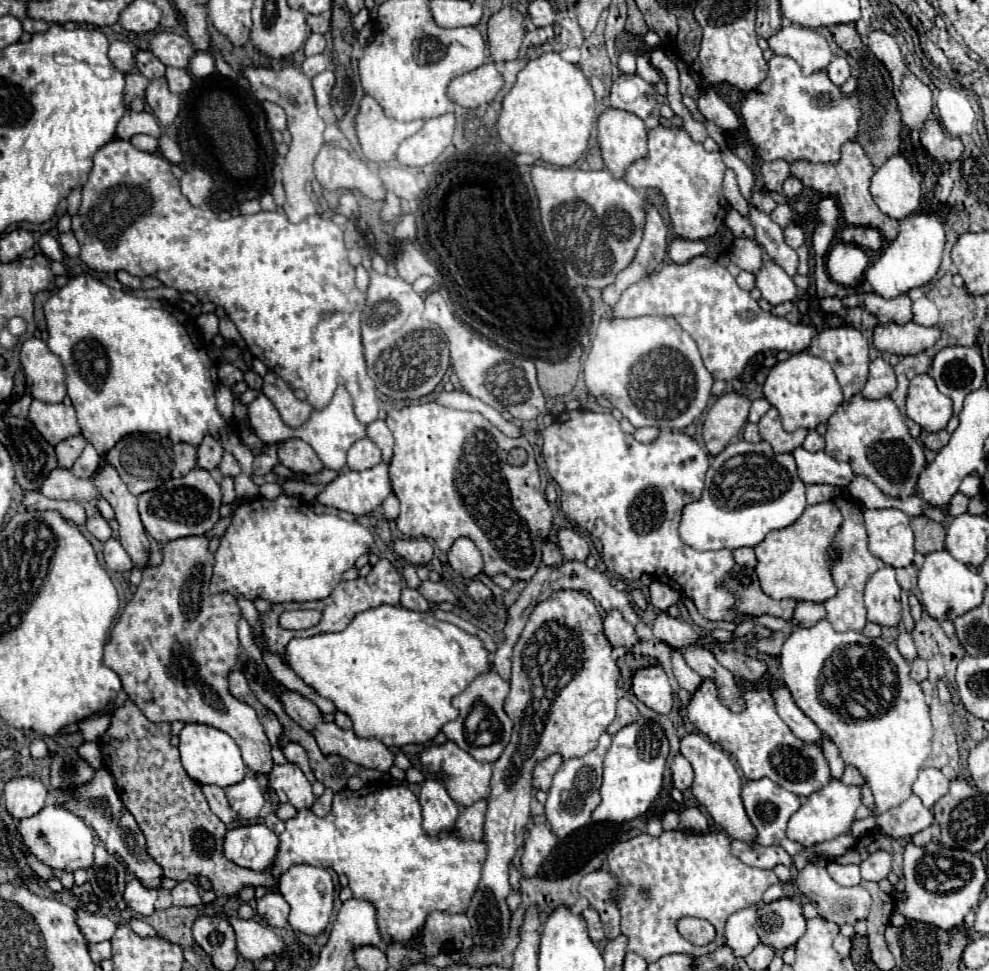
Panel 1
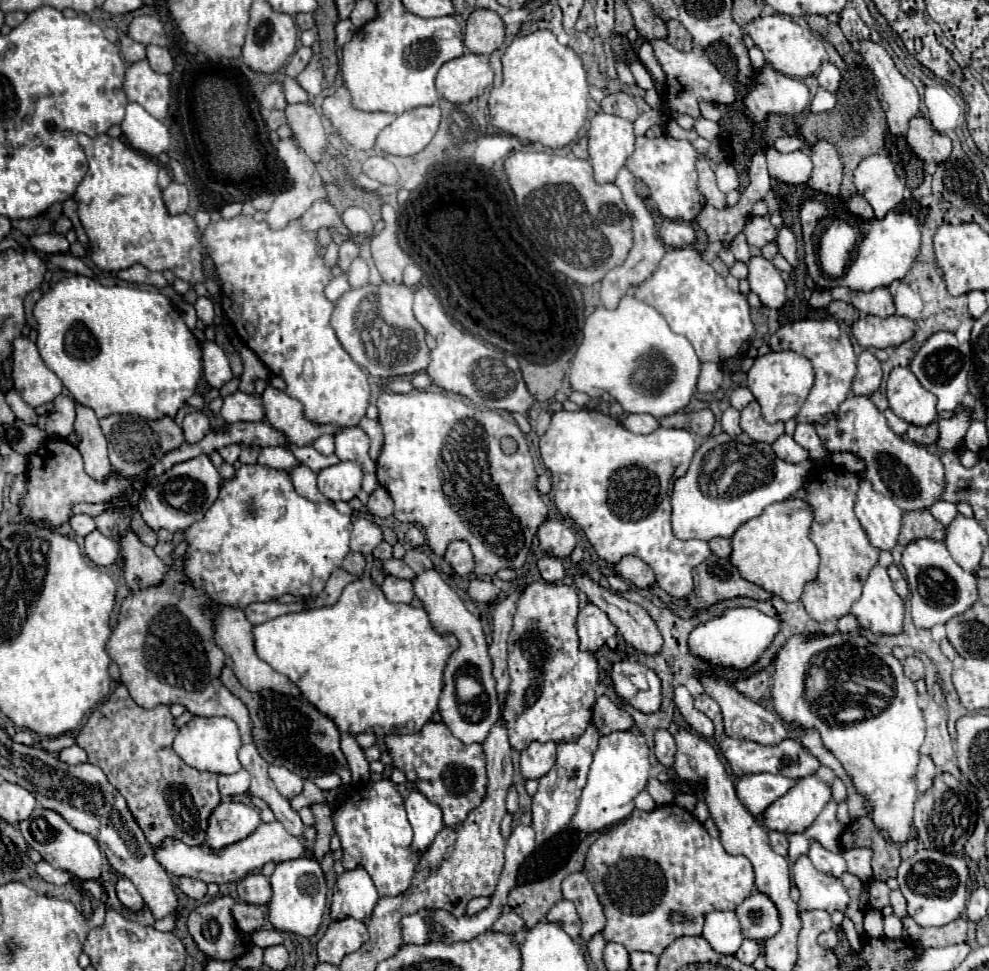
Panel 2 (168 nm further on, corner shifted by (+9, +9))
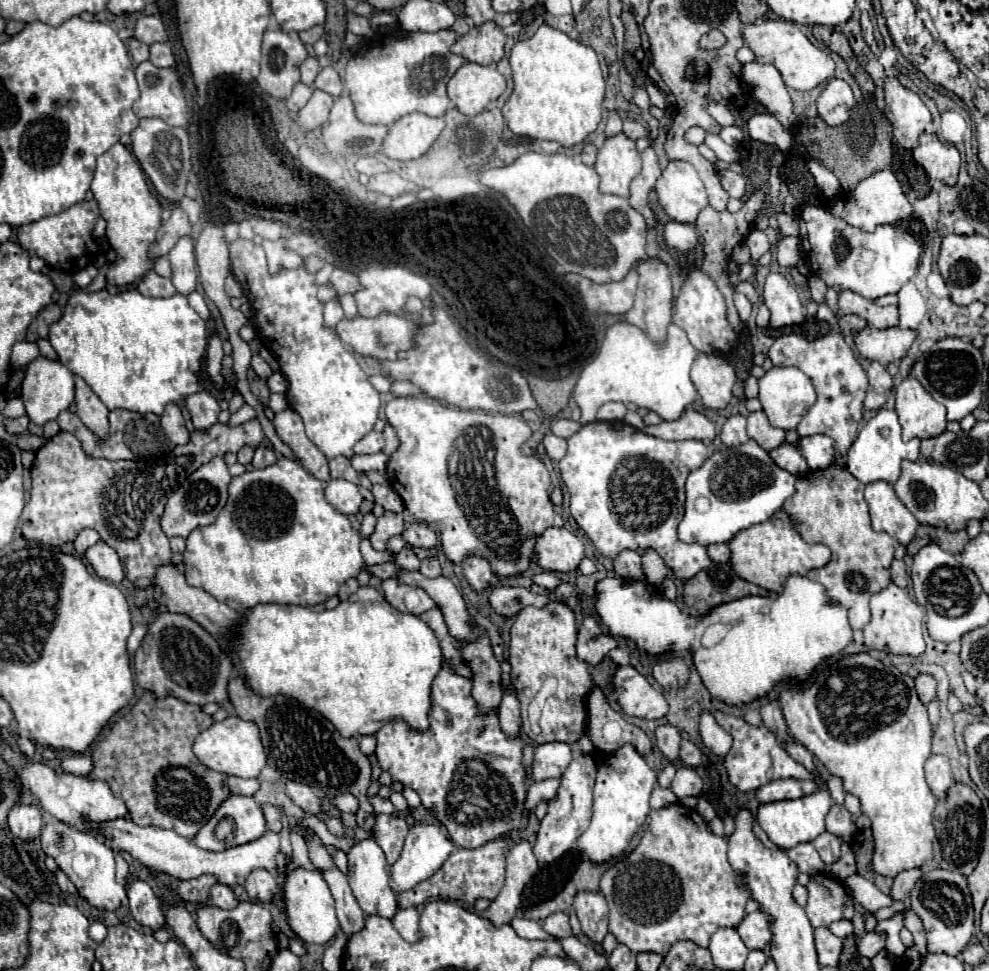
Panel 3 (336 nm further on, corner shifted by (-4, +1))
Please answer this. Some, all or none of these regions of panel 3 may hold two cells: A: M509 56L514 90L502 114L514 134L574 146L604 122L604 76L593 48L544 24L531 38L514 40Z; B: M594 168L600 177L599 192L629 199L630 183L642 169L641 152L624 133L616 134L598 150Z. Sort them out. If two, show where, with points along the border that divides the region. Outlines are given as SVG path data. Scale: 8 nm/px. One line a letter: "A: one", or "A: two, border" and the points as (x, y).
A: one
B: one

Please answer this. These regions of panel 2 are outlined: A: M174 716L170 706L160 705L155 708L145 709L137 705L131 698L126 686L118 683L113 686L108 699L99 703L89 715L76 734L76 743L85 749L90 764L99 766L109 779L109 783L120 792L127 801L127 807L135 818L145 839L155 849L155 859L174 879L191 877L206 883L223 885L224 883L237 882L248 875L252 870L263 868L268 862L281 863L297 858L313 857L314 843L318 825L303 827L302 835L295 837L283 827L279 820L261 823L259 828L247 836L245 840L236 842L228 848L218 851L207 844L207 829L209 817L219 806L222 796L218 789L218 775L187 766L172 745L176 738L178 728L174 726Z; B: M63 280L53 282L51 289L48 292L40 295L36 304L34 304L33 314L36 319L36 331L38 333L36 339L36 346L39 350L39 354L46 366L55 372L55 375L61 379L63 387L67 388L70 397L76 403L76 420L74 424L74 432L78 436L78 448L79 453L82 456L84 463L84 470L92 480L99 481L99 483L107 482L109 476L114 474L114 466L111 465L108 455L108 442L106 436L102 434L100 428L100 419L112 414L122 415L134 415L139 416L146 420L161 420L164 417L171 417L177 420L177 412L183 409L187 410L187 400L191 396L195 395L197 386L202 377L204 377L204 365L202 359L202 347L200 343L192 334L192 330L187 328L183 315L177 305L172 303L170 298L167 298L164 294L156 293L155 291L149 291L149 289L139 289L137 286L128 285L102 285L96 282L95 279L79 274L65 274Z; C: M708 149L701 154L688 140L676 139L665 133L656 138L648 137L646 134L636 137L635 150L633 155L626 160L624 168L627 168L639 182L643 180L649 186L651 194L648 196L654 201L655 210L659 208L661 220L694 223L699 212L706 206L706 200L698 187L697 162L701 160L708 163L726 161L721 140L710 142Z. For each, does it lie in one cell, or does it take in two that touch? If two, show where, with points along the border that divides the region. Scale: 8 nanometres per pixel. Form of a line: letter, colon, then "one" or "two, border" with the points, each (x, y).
A: two, border (155, 849), (170, 836), (181, 840), (187, 845), (200, 847), (206, 851), (213, 851)
B: two, border (76, 405), (85, 405), (99, 419)
C: one

